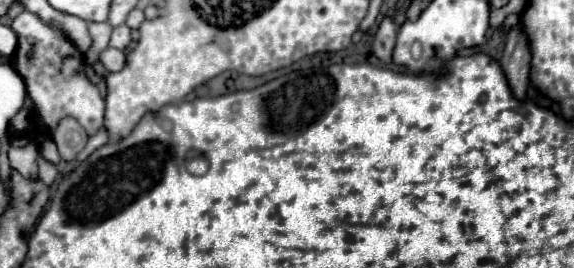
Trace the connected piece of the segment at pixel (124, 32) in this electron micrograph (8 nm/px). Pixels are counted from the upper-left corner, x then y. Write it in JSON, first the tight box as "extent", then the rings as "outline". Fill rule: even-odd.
{"extent":[109,25,131,49],"outline":[[[119,25],[119,27],[115,27],[109,45],[115,47],[115,49],[125,49],[129,43],[131,43],[131,29],[129,29],[127,25]]]}

